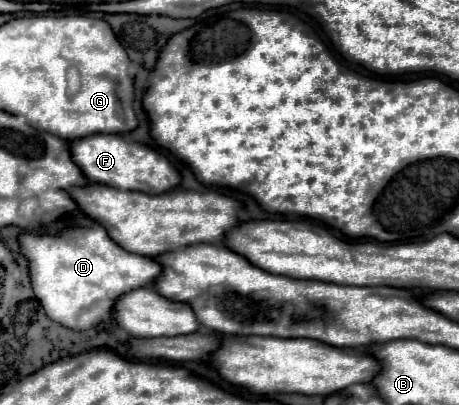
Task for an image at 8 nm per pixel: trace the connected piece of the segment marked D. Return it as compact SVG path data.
M102 226L72 228L62 234L24 234L20 236L20 246L30 262L30 278L36 298L44 306L48 318L70 330L88 330L98 326L102 318L112 316L110 310L114 310L114 298L118 298L118 294L126 294L126 290L136 290L138 286L154 286L154 278L158 278L158 262L122 250L122 246L118 246Z

